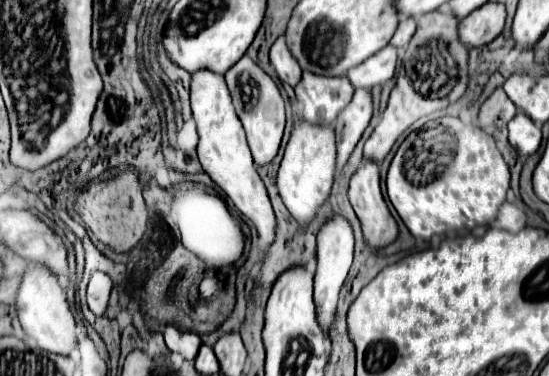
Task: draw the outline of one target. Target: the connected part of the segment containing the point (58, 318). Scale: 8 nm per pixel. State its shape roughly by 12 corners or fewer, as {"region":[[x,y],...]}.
{"region":[[30,265],[18,317],[40,349],[78,347],[66,293],[46,267]]}

